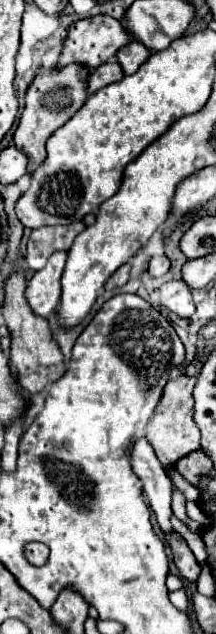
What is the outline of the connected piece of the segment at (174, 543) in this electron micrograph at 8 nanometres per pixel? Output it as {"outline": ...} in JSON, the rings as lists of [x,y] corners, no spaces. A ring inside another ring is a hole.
{"outline":[[[173,533],[167,537],[167,543],[171,547],[171,553],[173,553],[173,563],[179,571],[179,577],[181,579],[187,579],[187,581],[197,581],[199,577],[199,563],[195,561],[191,549],[187,547],[185,539],[179,535],[179,533]]]}

